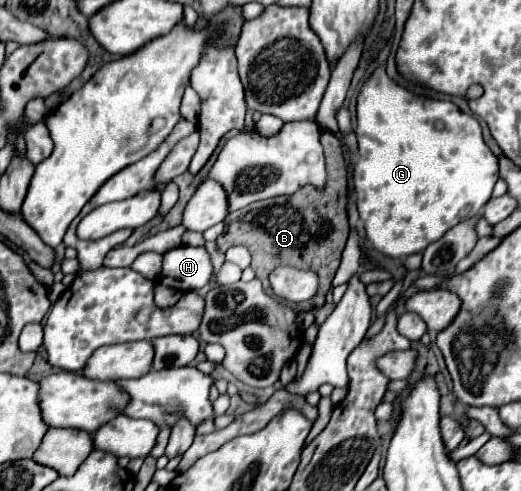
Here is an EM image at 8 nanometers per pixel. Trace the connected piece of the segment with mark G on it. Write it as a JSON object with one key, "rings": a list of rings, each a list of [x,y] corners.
{"rings":[[[385,65],[377,67],[371,77],[363,83],[359,97],[357,97],[357,139],[359,139],[359,159],[355,165],[355,191],[357,191],[357,207],[359,207],[359,215],[361,221],[365,223],[365,233],[367,239],[371,241],[371,245],[389,257],[405,257],[405,255],[413,255],[413,253],[421,253],[427,245],[431,245],[433,241],[441,239],[451,227],[455,227],[457,223],[475,217],[481,207],[491,199],[493,187],[499,179],[499,167],[497,167],[497,157],[491,153],[491,149],[485,145],[483,141],[483,133],[481,133],[481,125],[475,117],[459,111],[459,107],[451,101],[427,101],[425,97],[419,97],[415,93],[411,93],[409,89],[397,85],[385,71]]]}

